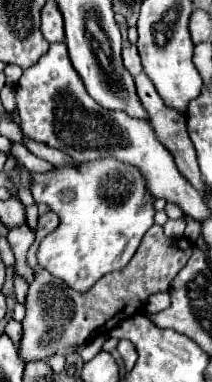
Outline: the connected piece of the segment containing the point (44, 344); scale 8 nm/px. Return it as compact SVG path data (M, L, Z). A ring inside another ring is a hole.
M54 211L40 215L36 241L28 251L28 263L34 269L36 277L28 289L26 317L22 321L24 333L22 333L22 343L20 343L20 355L24 361L46 361L50 355L54 355L58 351L64 355L72 355L74 347L86 345L92 337L102 335L100 331L106 327L108 321L114 321L116 315L118 315L118 323L120 323L122 319L140 313L146 307L146 301L150 295L170 289L170 281L178 275L178 271L188 263L188 259L192 255L190 239L182 237L176 243L174 239L168 239L164 235L160 225L154 225L150 229L150 233L146 233L146 237L142 239L142 245L138 247L134 261L130 261L130 265L126 265L126 269L108 273L88 293L78 293L78 291L70 289L58 277L48 273L46 269L42 269L36 259L36 251L38 251L42 237L52 233L58 225L60 225L60 217ZM28 337L32 337L32 341L34 341L32 351L26 351L26 347L30 349L30 345L26 345Z

